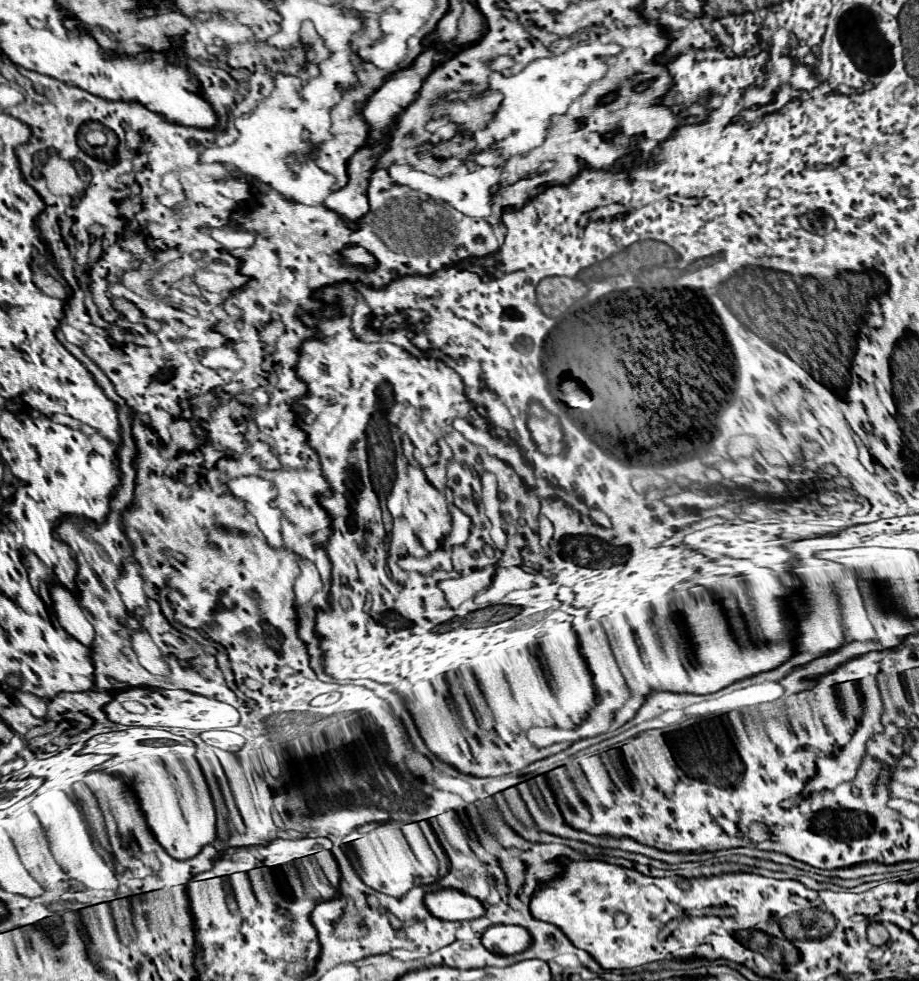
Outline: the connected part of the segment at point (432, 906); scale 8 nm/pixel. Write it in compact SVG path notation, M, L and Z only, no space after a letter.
M441 888L425 896L429 912L443 920L473 920L485 914L485 904L455 888Z

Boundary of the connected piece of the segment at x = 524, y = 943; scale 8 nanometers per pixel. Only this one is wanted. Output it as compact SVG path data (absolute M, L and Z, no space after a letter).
M497 924L485 930L481 942L493 954L517 954L527 950L529 944L533 944L533 938L529 936L527 928Z

